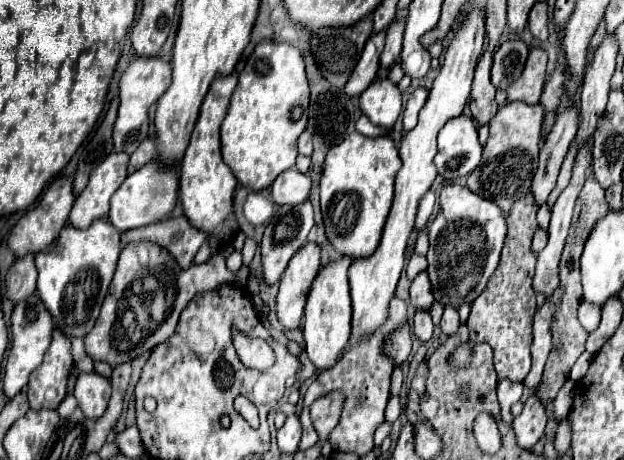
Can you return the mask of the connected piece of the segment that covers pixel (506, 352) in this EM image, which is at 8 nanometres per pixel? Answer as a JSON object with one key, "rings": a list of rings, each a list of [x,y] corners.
{"rings":[[[531,195],[519,199],[507,215],[507,239],[501,253],[501,263],[491,275],[483,293],[471,303],[467,329],[473,341],[485,341],[495,351],[495,371],[499,379],[523,381],[531,369],[531,343],[533,343],[533,317],[537,311],[535,291],[531,287],[535,273],[535,253],[531,251],[533,233],[537,225],[537,207]]]}

